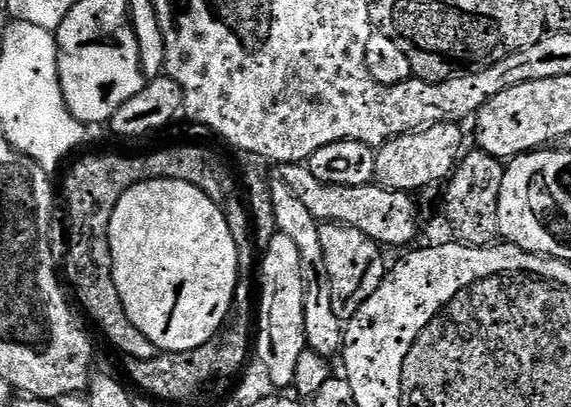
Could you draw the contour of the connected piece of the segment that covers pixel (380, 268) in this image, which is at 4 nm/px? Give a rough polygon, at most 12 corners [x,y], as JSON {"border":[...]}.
{"border":[[318,225],[332,309],[349,318],[380,286],[383,249],[360,230]]}

